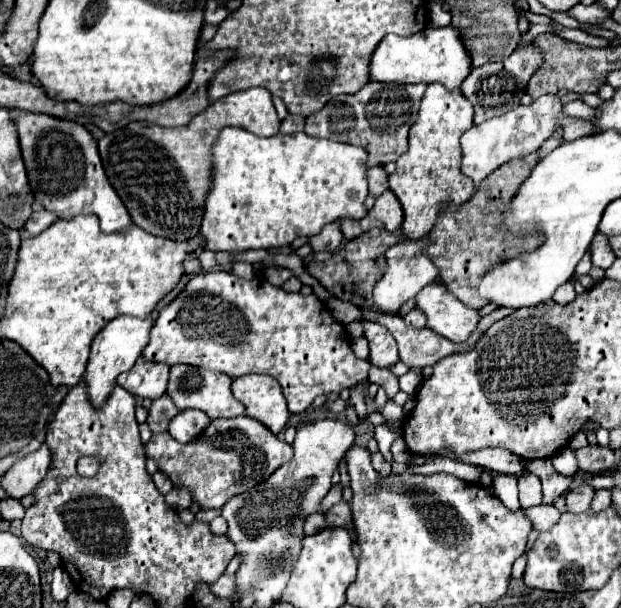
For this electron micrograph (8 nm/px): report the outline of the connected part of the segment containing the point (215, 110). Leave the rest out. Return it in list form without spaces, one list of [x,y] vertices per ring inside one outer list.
[[[248,88],[212,102],[186,126],[162,128],[148,122],[130,122],[126,128],[100,138],[98,150],[108,180],[124,202],[132,222],[154,236],[180,242],[200,232],[204,198],[208,188],[212,188],[212,144],[220,130],[236,126],[252,134],[274,136],[280,130],[280,122],[270,92]]]

